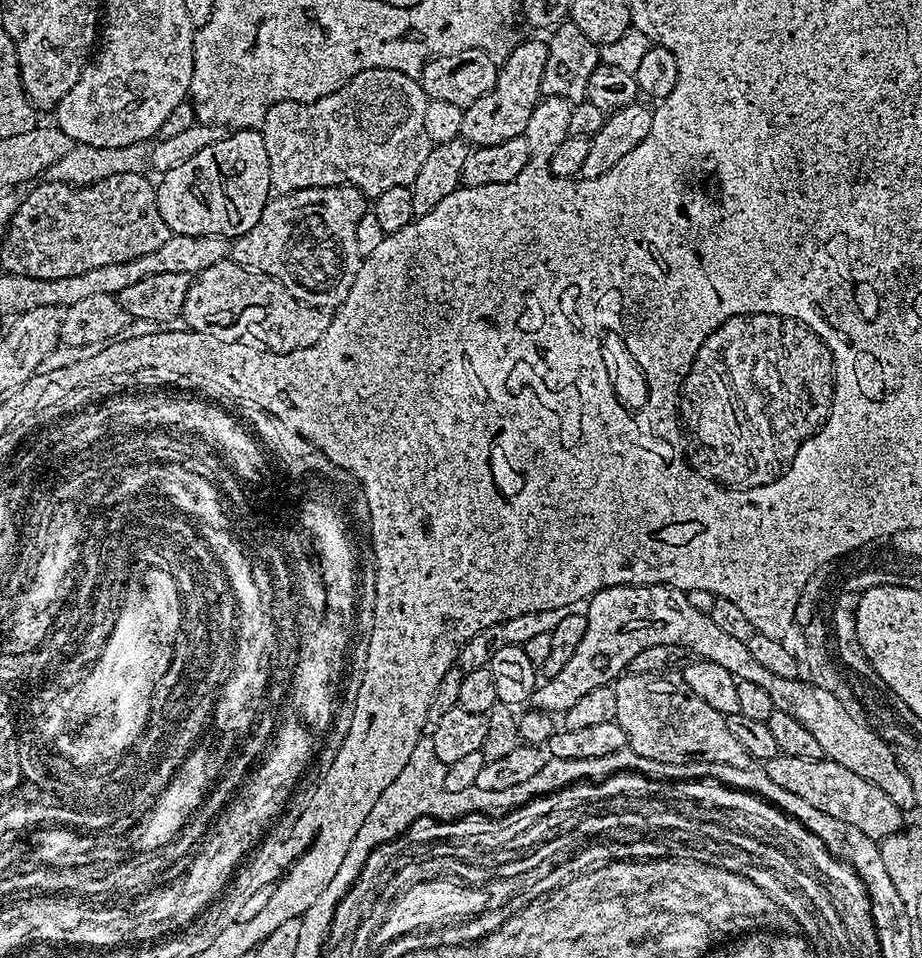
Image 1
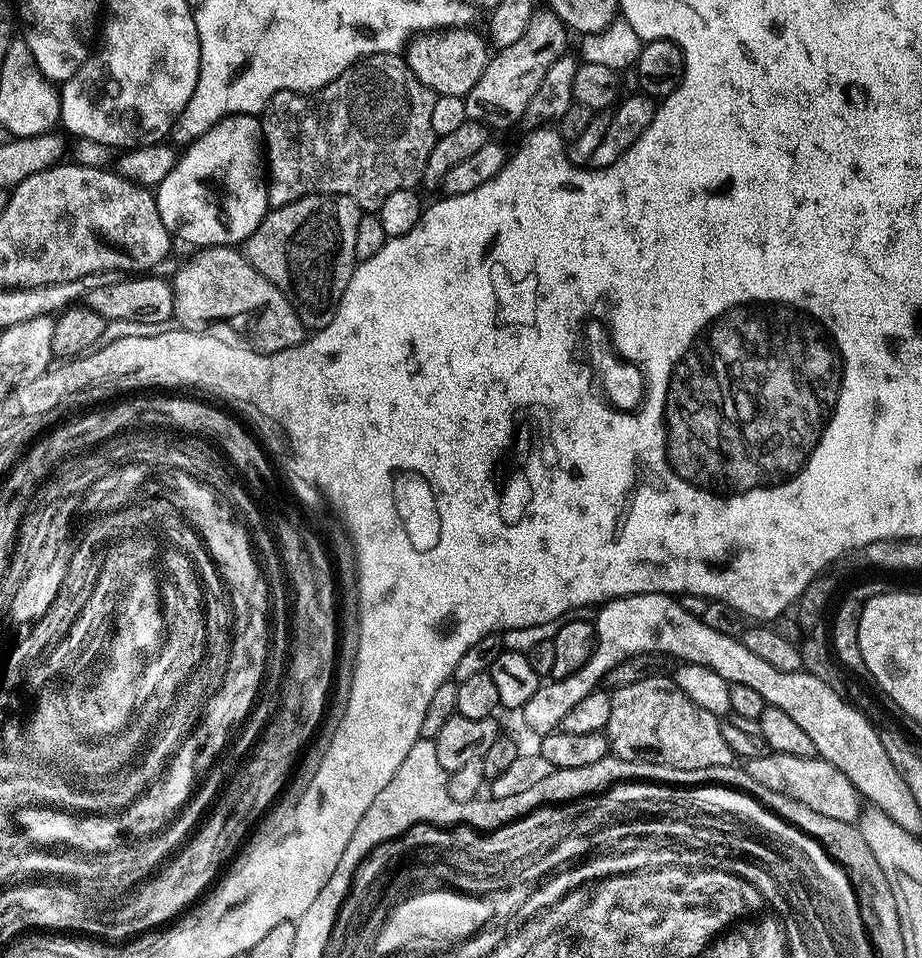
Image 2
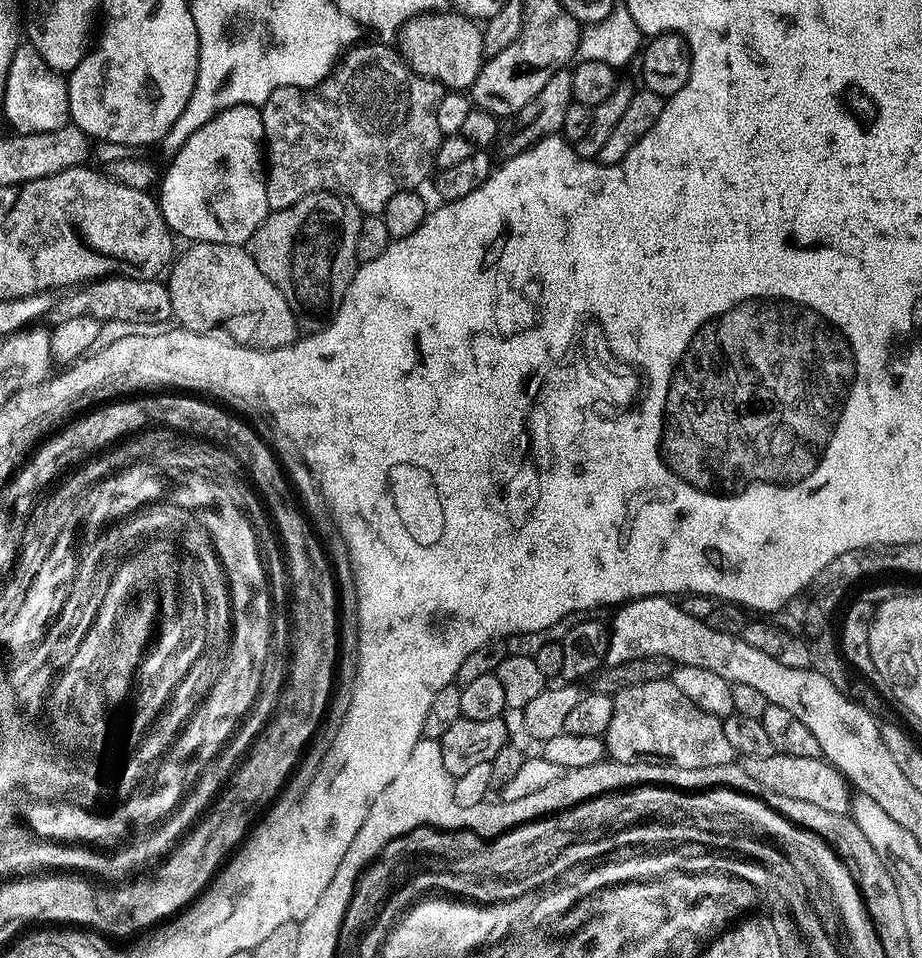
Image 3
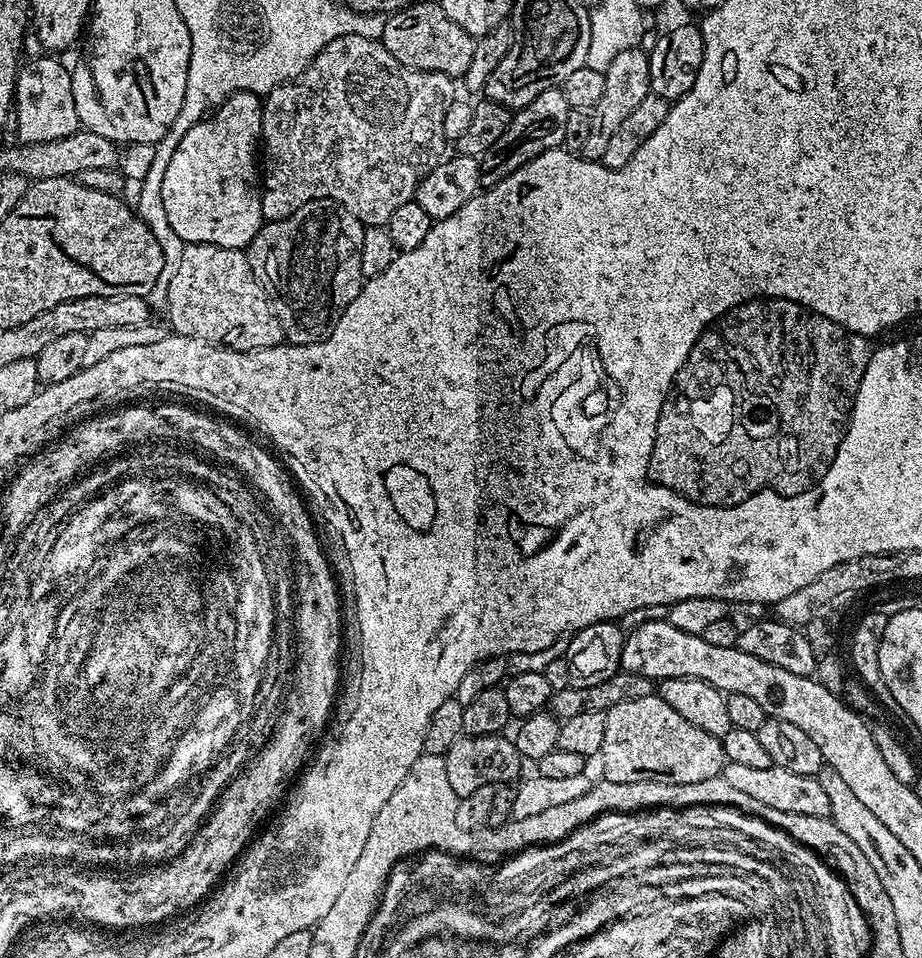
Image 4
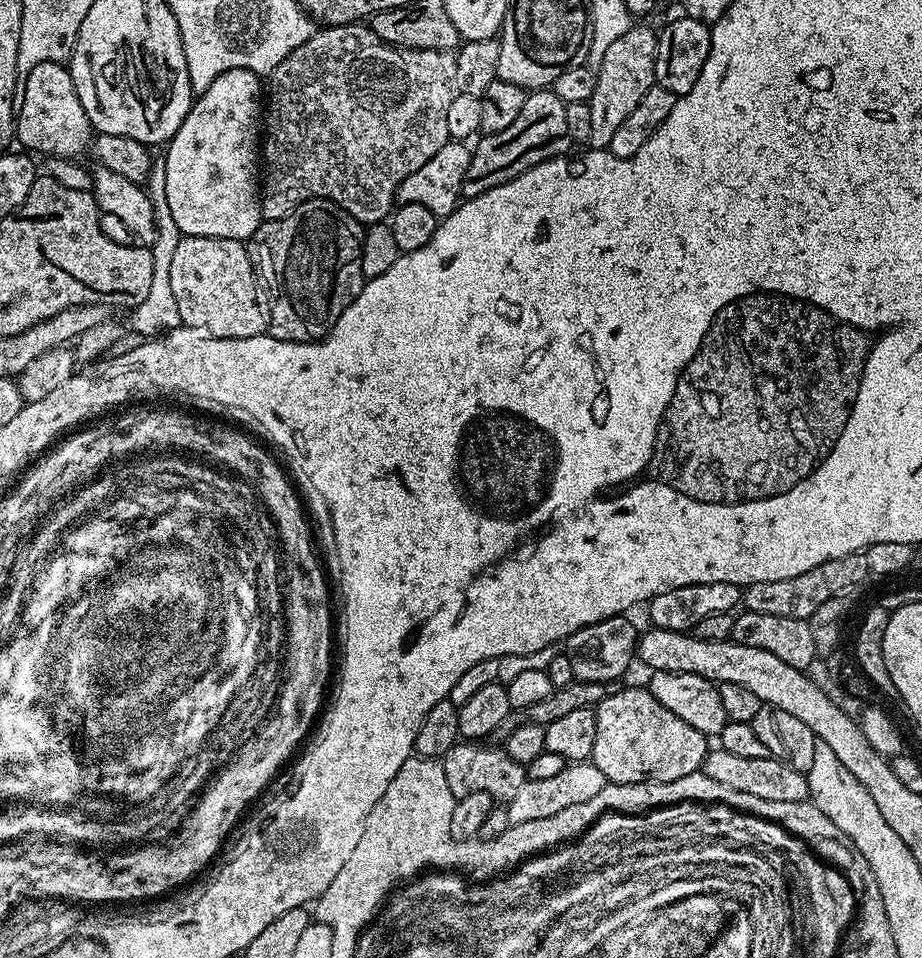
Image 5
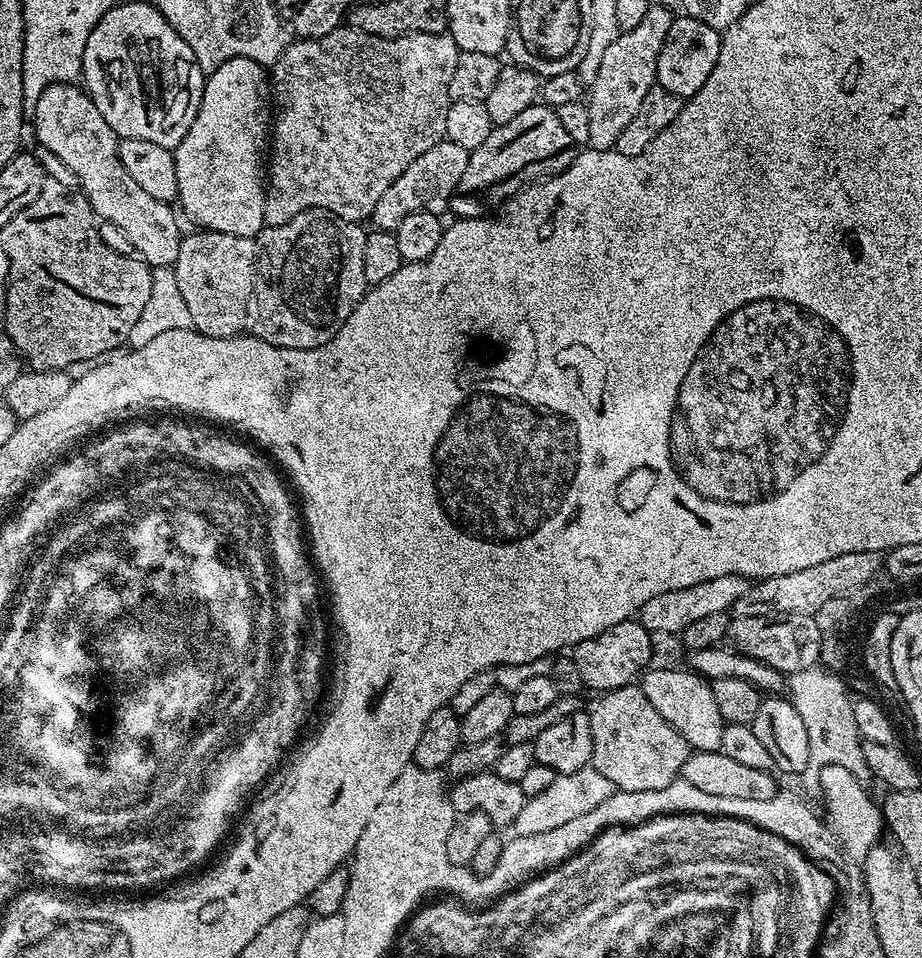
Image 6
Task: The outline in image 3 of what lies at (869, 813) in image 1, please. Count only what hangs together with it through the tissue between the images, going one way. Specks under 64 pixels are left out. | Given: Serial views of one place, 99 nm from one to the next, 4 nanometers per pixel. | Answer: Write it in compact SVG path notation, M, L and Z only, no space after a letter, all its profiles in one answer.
M776 752L766 758L745 756L742 765L746 774L750 774L760 786L774 790L776 794L783 794L785 798L798 798L801 802L811 802L814 806L822 806L822 810L834 810L834 814L845 814L849 811L850 785L842 773L823 758L794 758L785 752Z

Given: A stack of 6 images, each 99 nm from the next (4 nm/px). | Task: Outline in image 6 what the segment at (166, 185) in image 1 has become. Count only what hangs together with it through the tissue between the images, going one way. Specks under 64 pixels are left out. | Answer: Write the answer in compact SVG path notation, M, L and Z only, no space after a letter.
M230 58L207 73L204 93L194 122L174 149L178 204L193 220L193 225L209 232L225 232L235 236L257 237L266 226L266 125L270 120L270 76L265 65L250 58Z

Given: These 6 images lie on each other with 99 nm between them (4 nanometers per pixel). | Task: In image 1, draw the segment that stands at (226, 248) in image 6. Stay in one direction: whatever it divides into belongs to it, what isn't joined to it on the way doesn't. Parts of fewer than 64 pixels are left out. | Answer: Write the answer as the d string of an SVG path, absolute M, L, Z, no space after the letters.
M231 258L196 273L182 313L182 320L191 331L219 336L236 324L238 331L248 335L245 337L270 352L293 352L314 346L314 342L326 334L329 319L325 309L306 307L274 278L246 270Z

